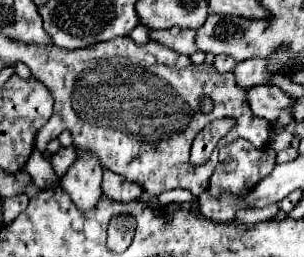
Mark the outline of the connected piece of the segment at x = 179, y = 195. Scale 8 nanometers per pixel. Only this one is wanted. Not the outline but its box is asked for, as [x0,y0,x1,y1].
[157,189,195,205]

